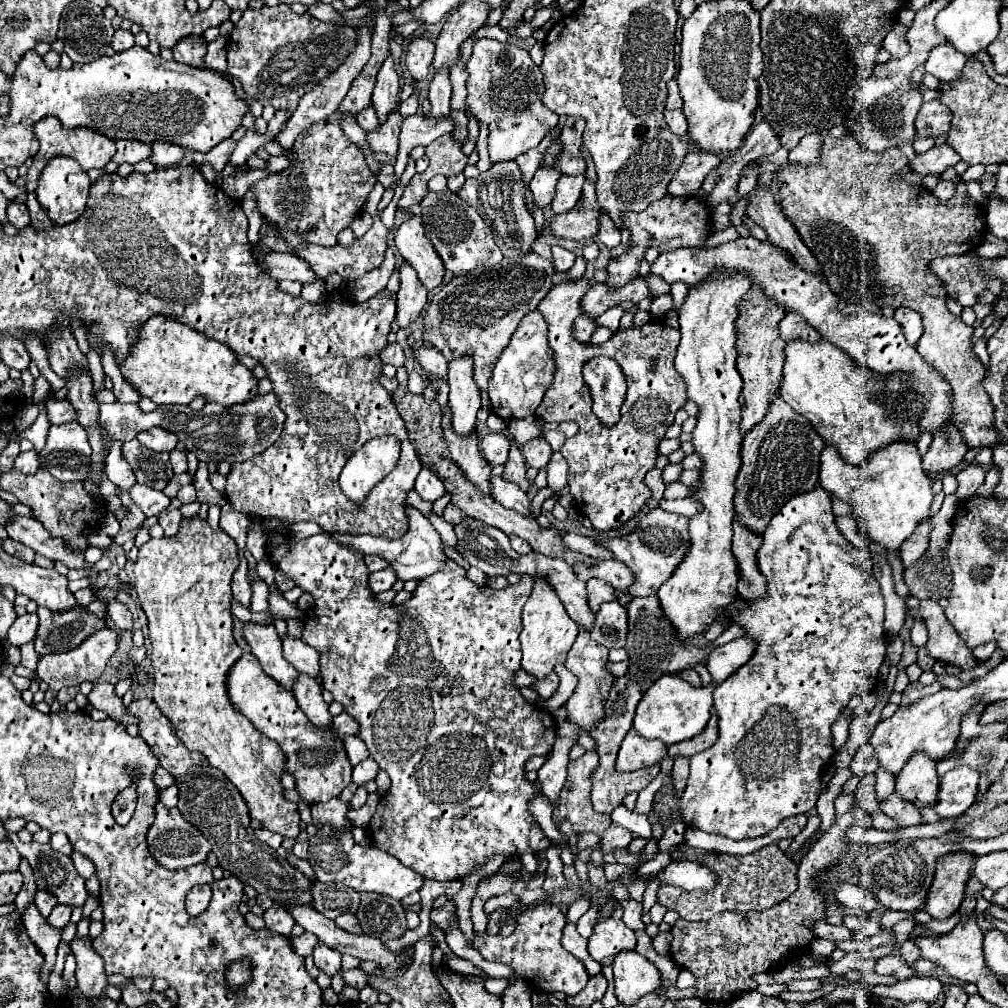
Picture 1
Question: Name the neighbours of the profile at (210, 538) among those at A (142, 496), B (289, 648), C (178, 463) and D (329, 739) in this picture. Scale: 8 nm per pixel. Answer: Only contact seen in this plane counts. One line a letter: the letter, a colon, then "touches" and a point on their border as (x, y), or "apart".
A: apart
B: apart
C: apart
D: touches (249, 719)

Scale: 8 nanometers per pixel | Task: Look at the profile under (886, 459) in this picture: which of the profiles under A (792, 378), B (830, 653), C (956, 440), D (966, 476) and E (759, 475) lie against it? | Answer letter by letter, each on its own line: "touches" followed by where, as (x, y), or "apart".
A: touches (869, 455)
B: touches (827, 490)
C: touches (922, 467)
D: apart
E: touches (819, 465)

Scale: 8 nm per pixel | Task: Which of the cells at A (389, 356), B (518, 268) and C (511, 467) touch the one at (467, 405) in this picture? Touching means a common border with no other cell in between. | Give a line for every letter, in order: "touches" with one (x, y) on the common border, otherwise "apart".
A: apart
B: touches (473, 367)
C: apart

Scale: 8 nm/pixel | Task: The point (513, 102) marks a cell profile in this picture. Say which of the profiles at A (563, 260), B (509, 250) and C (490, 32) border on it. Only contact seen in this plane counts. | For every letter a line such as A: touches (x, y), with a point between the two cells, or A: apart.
A: apart
B: touches (503, 160)
C: touches (494, 39)

